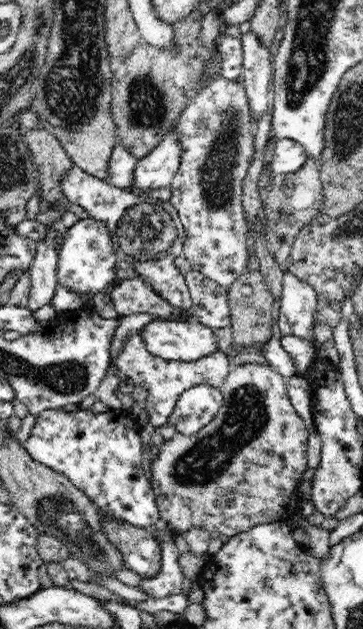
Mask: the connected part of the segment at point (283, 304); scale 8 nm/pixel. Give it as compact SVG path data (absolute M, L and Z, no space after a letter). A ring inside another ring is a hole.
M285 272L279 302L277 325L281 334L305 338L315 344L312 334L317 322L316 310L322 306L317 300L315 289L291 273Z

